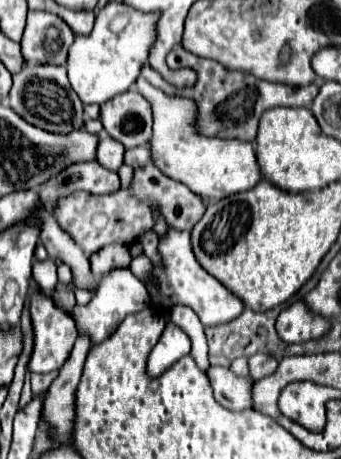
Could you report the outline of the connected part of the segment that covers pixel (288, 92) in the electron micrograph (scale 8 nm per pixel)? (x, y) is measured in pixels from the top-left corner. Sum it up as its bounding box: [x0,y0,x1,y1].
[141,44,319,140]

